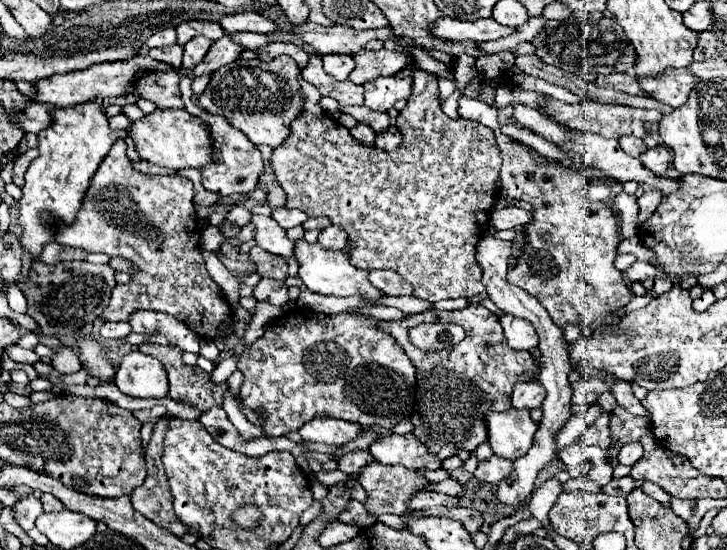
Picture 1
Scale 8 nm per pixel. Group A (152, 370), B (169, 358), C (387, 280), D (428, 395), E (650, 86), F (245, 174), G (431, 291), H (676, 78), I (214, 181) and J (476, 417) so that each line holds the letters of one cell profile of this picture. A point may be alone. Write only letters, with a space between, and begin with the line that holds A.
A
B
C
D J
E H
F I
G

